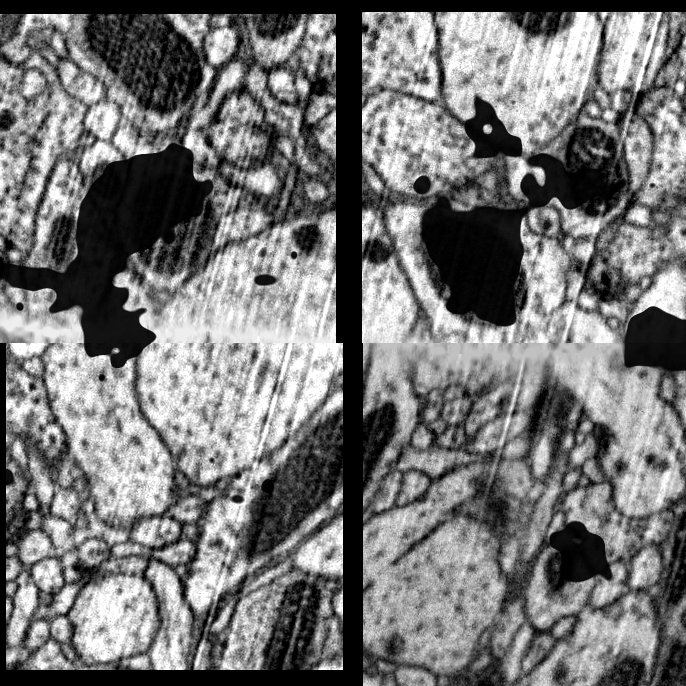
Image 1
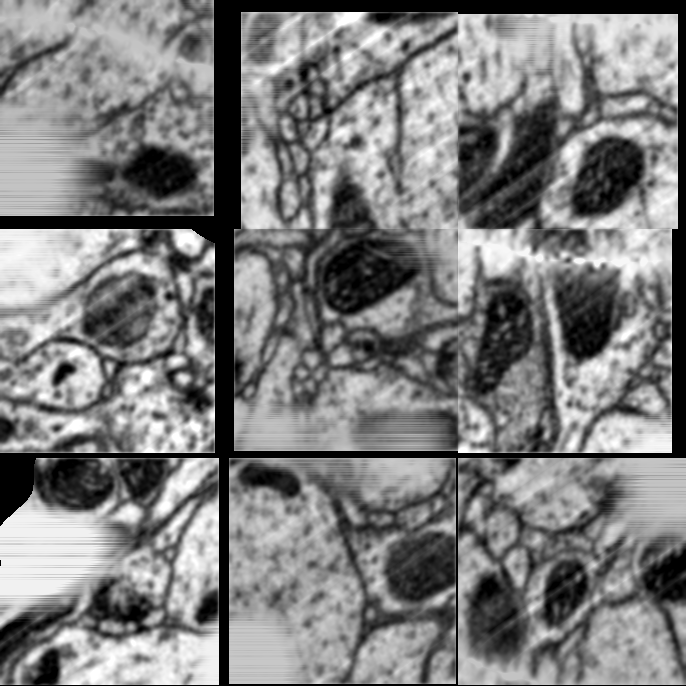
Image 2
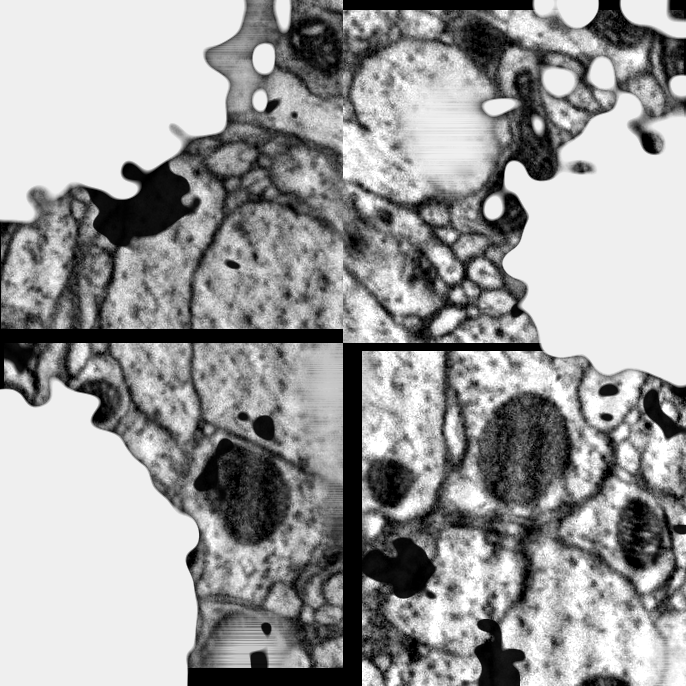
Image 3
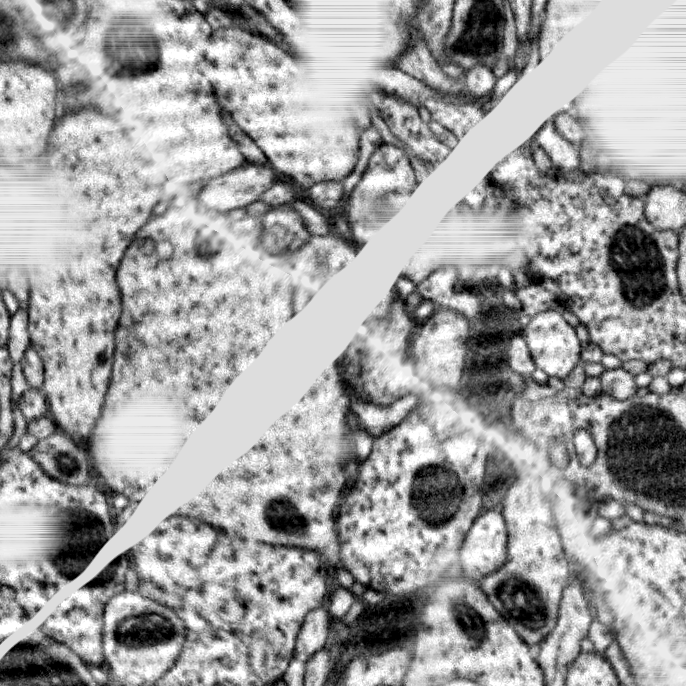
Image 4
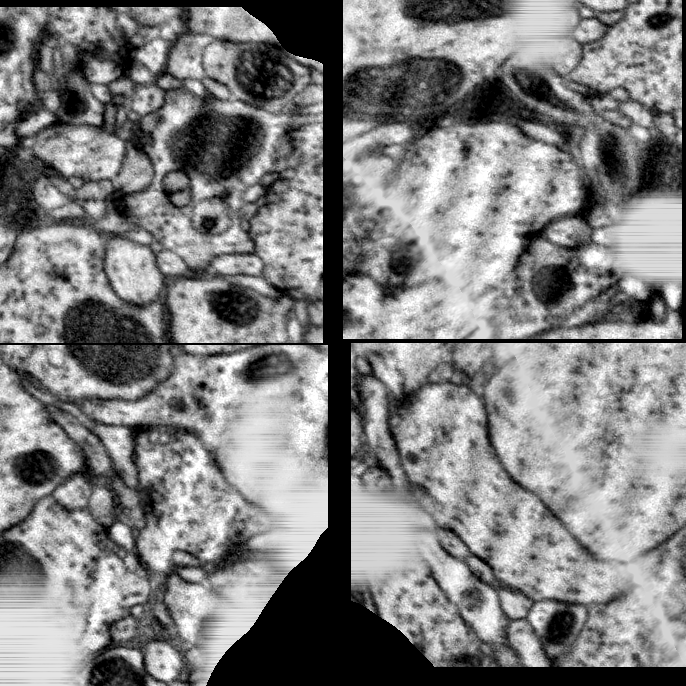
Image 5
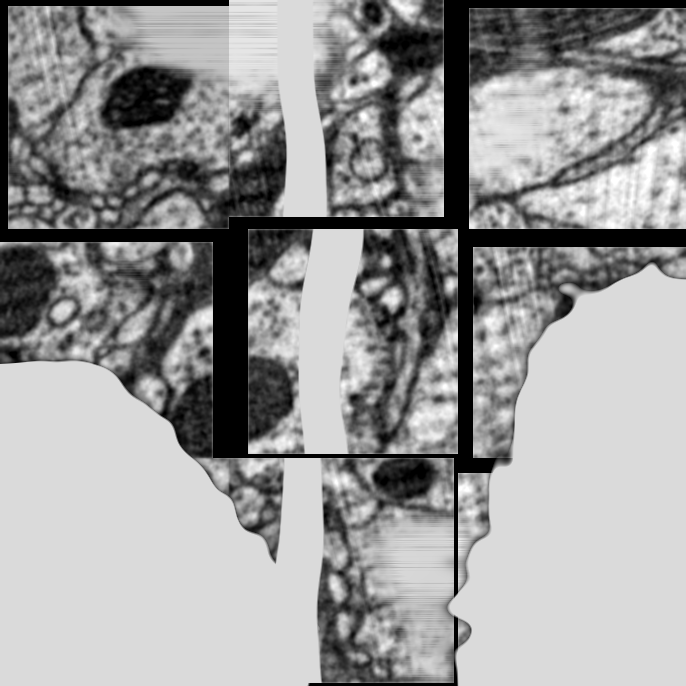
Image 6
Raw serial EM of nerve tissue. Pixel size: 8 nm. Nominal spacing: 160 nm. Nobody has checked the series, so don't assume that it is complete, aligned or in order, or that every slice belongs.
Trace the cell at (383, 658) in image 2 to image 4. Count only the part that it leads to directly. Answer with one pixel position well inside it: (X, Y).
(93, 193)

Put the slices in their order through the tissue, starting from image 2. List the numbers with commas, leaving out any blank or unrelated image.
2, 1, 3, 5, 6, 4

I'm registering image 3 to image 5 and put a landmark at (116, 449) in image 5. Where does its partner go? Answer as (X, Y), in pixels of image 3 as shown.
(442, 517)

